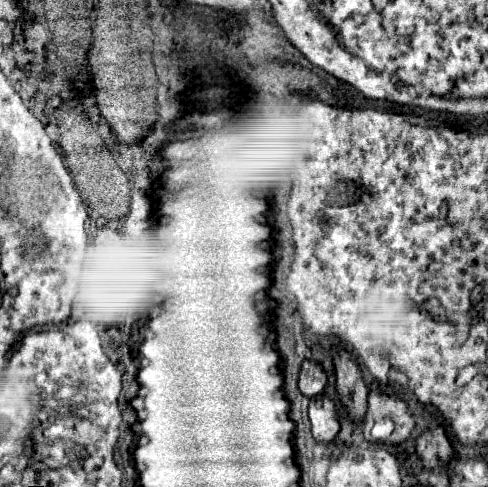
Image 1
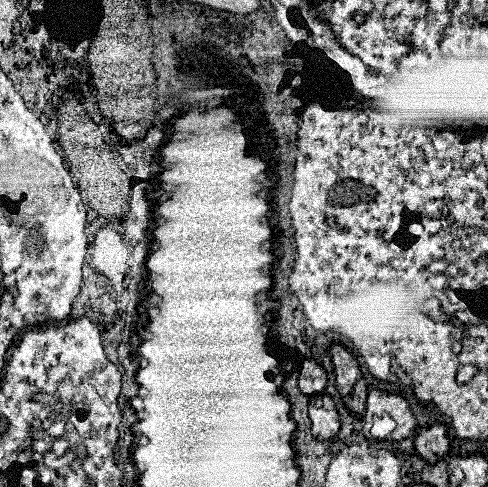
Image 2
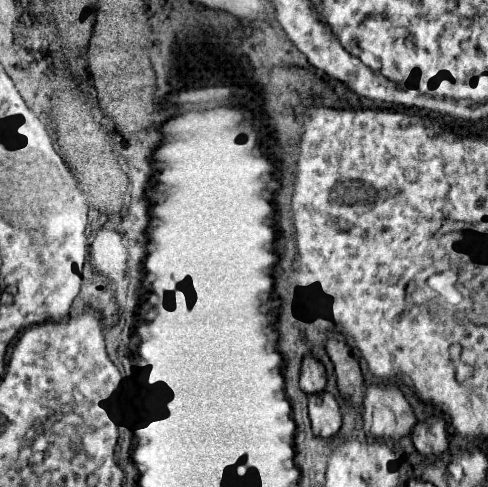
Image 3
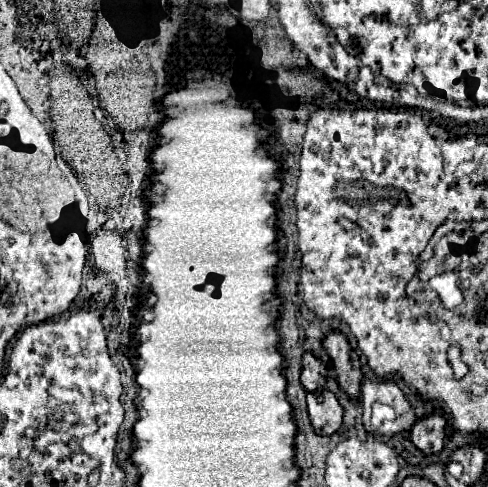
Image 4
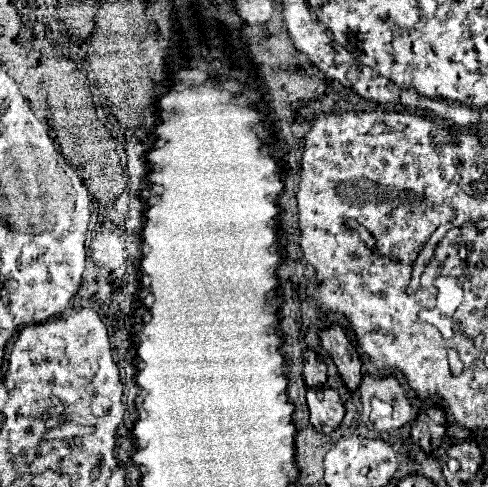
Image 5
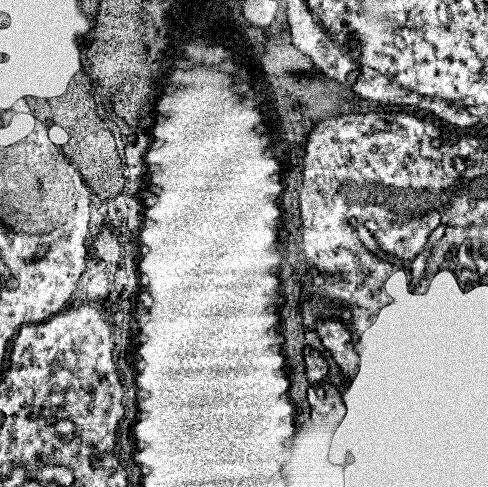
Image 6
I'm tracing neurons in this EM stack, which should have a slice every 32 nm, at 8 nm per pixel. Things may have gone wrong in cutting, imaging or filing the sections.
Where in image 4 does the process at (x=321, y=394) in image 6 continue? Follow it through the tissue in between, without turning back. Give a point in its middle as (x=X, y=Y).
(x=325, y=412)

